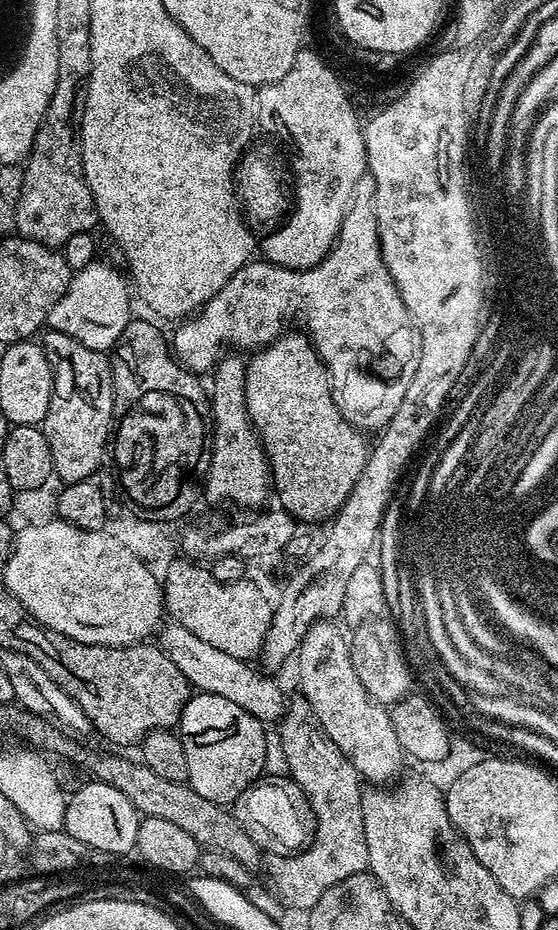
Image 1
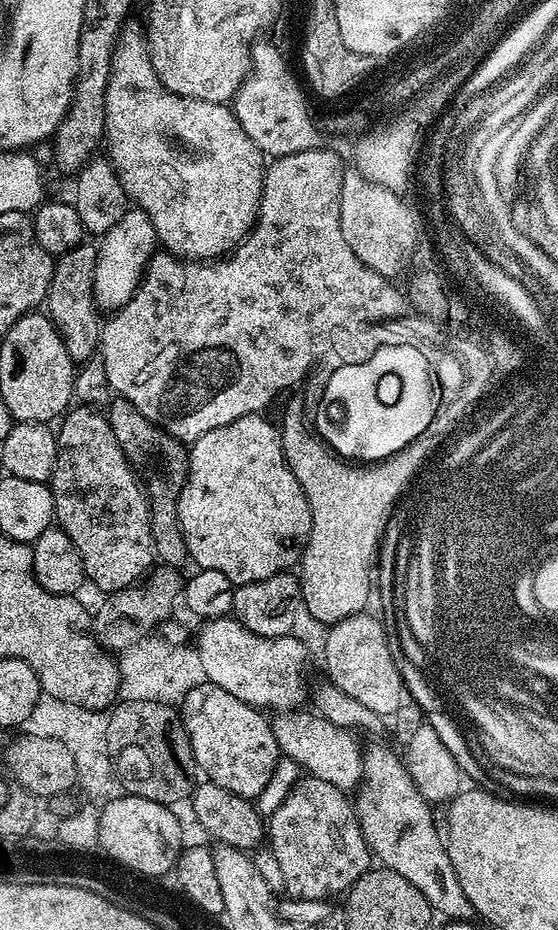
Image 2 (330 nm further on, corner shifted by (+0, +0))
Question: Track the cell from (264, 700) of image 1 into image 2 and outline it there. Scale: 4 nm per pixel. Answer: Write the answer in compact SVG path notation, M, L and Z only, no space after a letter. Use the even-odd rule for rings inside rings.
M304 711L281 712L271 717L274 738L281 753L299 764L307 775L322 778L322 782L330 782L330 786L338 786L345 794L359 789L365 774L362 750L361 747L356 746L357 737L347 728L334 726L334 722L330 722L315 711Z

